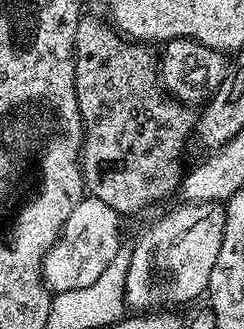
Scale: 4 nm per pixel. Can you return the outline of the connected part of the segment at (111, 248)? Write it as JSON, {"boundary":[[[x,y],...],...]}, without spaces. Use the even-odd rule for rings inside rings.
{"boundary":[[[88,194],[77,205],[73,205],[73,213],[69,213],[69,221],[61,229],[59,239],[51,247],[51,252],[43,258],[43,281],[52,292],[69,289],[85,289],[85,285],[93,285],[105,269],[117,257],[121,240],[119,240],[119,223],[121,217],[105,201]]]}

